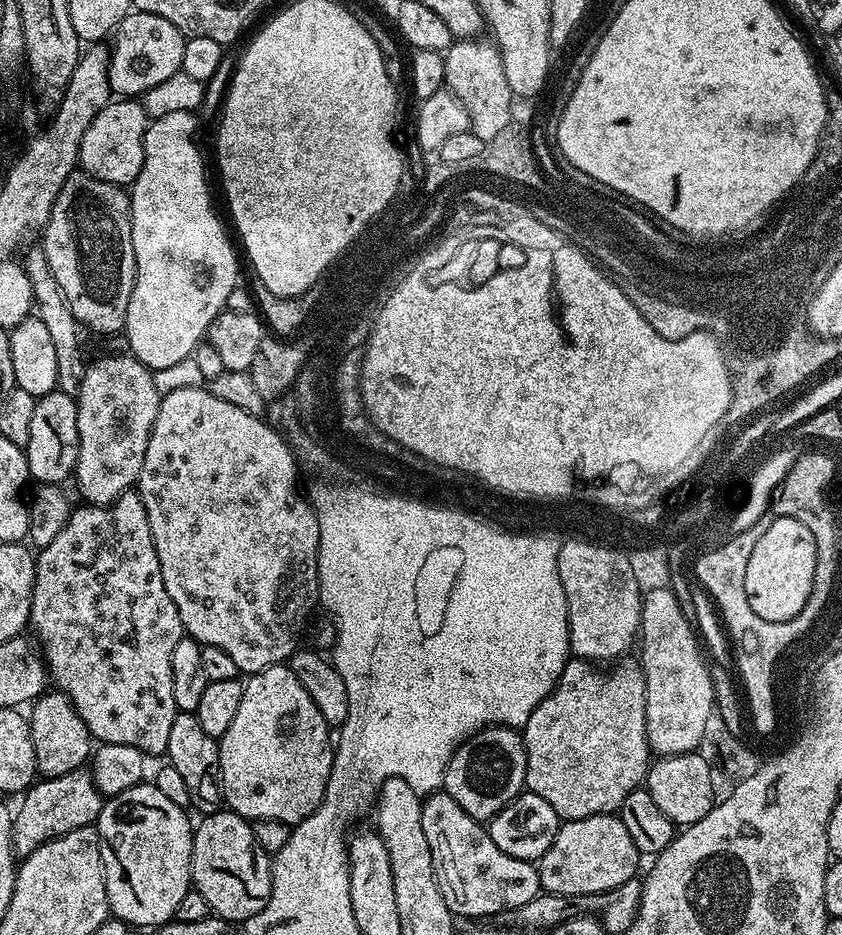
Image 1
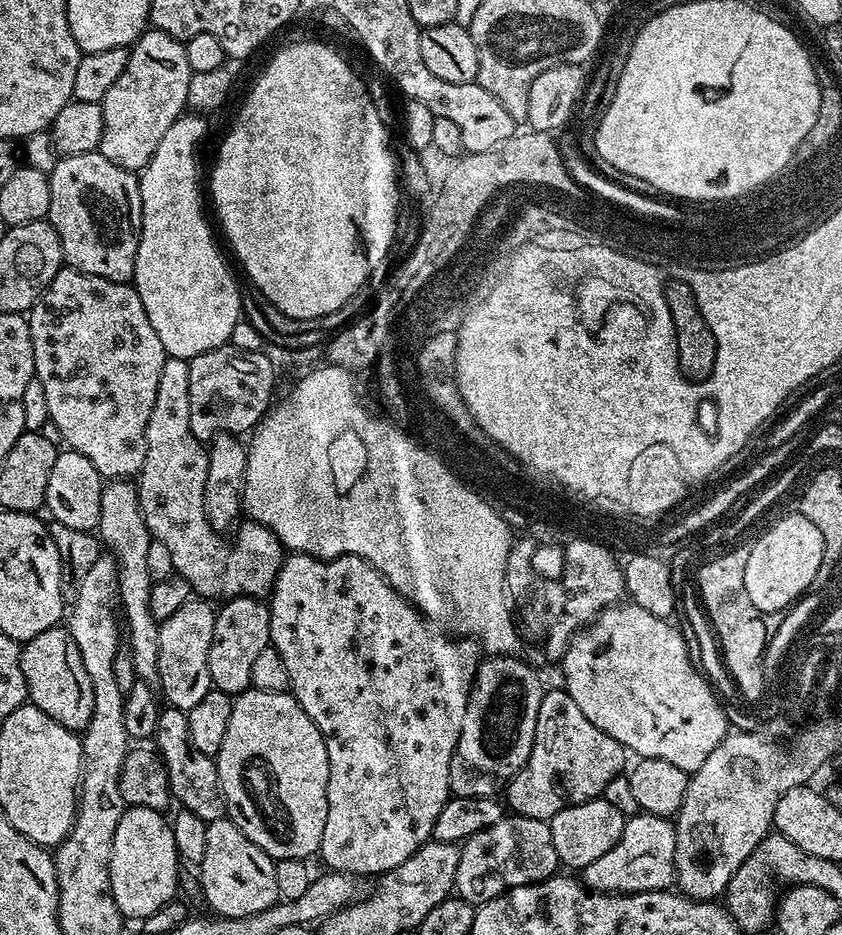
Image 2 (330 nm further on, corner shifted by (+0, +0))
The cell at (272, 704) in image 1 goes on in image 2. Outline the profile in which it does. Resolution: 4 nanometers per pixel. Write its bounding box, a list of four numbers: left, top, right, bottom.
[215,687,330,860]

